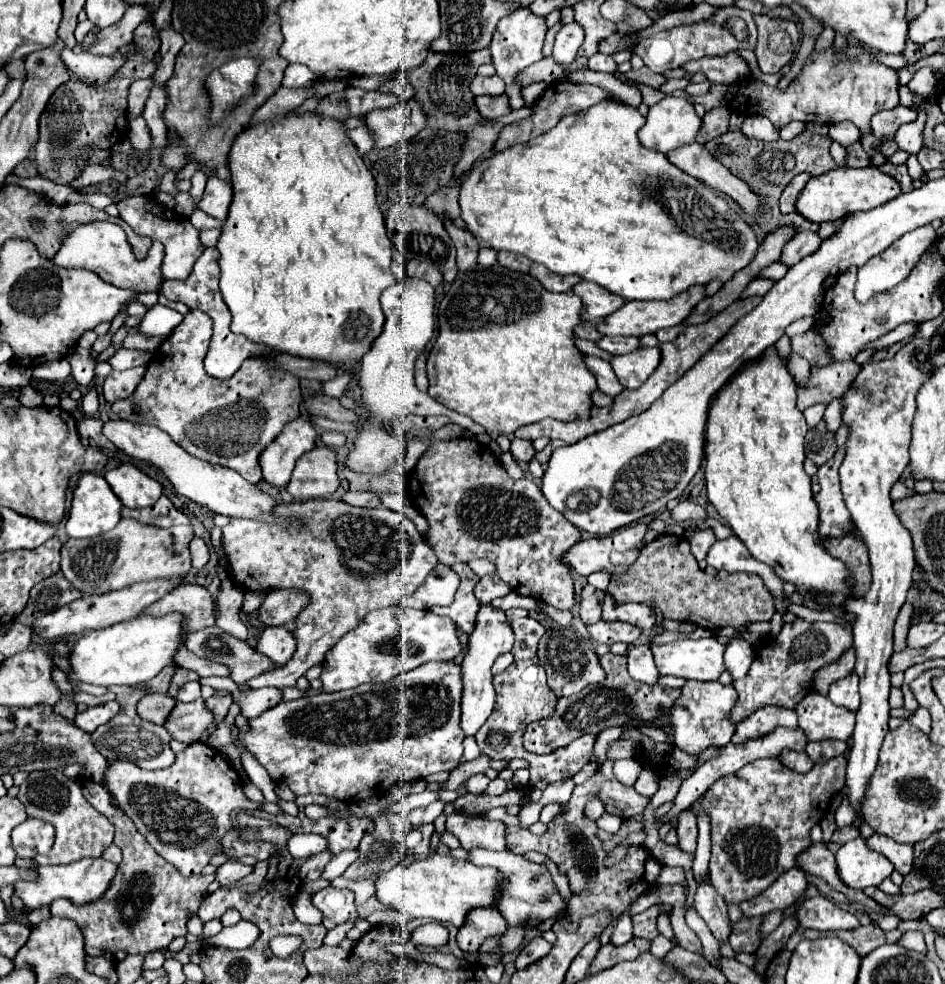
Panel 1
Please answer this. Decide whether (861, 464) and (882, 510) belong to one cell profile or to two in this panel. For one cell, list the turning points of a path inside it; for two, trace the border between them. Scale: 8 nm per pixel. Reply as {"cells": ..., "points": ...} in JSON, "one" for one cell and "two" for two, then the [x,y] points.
{"cells":"one","points":[[869,486]]}

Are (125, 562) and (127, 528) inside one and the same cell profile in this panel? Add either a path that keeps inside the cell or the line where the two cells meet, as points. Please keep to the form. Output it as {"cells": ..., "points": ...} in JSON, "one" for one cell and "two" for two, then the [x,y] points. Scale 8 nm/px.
{"cells":"one","points":[[130,545]]}

